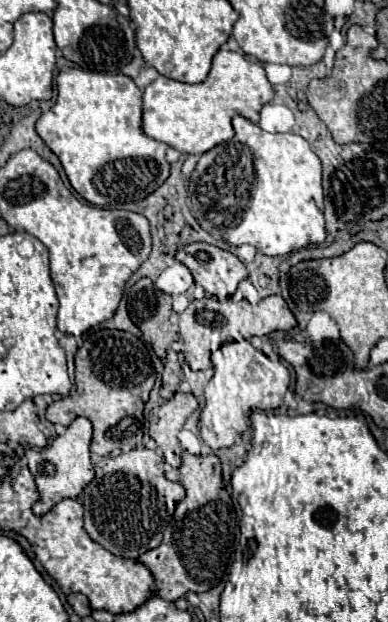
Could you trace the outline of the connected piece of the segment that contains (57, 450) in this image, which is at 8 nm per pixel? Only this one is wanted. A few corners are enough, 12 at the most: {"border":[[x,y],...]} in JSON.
{"border":[[76,417],[44,449],[26,449],[42,515],[94,479],[92,423]]}

